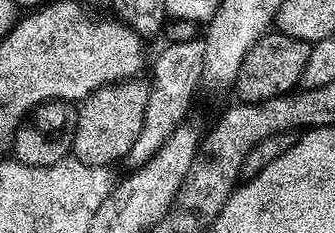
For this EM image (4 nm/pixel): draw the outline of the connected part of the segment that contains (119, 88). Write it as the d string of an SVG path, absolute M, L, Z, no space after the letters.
M142 78L122 79L119 83L107 83L98 87L92 95L78 104L77 129L73 137L71 155L80 159L85 165L110 168L111 163L126 160L129 149L133 149L133 141L137 141L137 133L141 133L141 125L145 121L145 105L149 105L150 86L142 83Z

